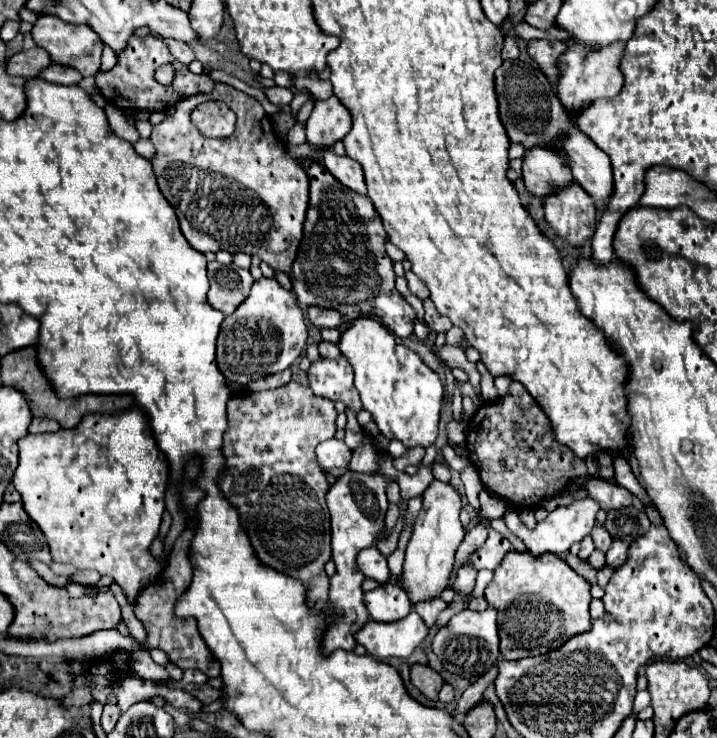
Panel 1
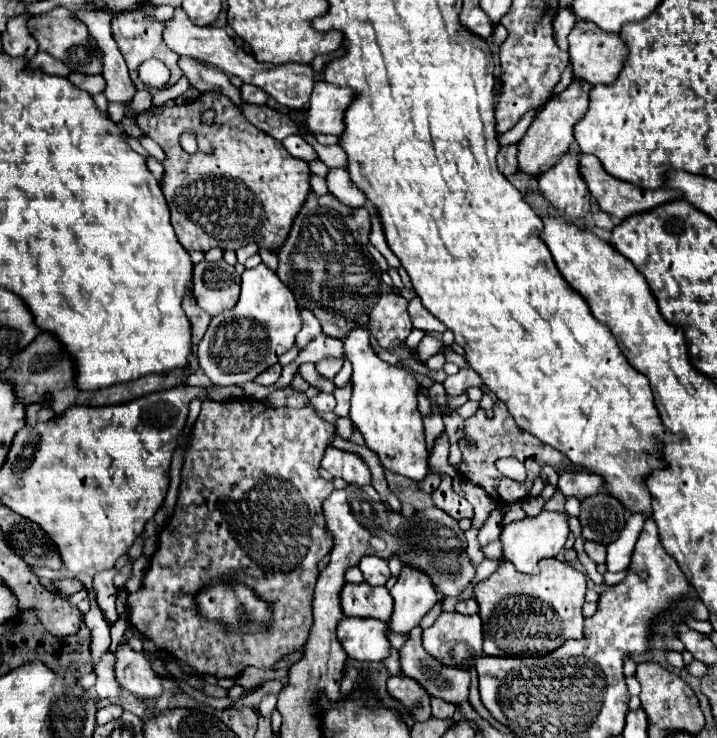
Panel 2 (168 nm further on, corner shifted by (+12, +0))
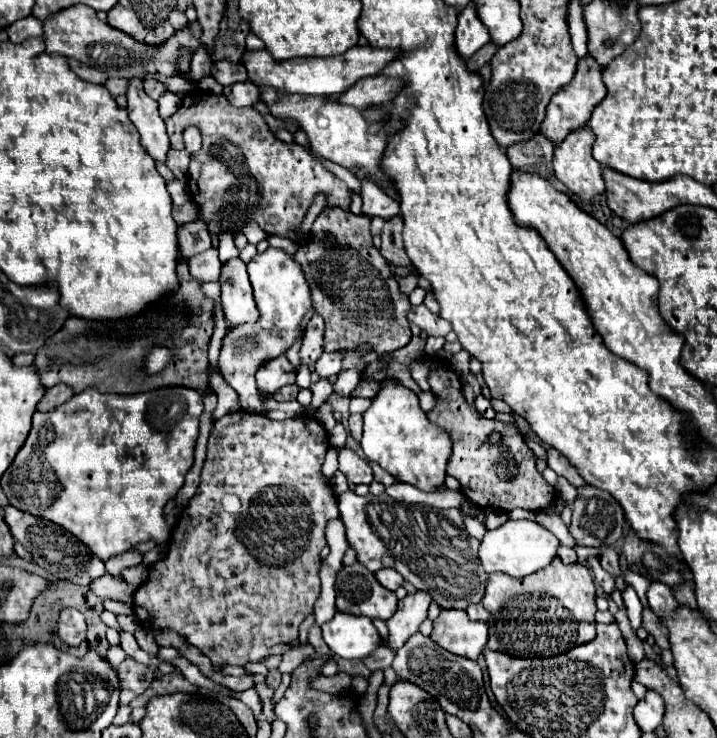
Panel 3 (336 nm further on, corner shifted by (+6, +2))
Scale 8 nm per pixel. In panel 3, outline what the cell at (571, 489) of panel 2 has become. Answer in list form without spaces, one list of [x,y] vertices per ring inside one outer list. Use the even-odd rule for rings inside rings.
[[[550,448],[548,450],[548,466],[558,474],[558,476],[564,476],[572,486],[576,488],[582,488],[586,486],[586,482],[582,480],[582,476],[578,474],[578,470],[574,470],[574,466],[568,462],[566,456],[562,456],[558,450]]]

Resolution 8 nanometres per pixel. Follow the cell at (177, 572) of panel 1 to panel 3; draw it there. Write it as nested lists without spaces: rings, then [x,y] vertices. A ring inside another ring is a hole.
[[[238,410],[238,412],[232,412],[232,414],[218,418],[210,430],[200,486],[198,486],[196,494],[190,498],[190,502],[184,510],[184,516],[178,522],[178,530],[174,530],[174,538],[170,538],[166,554],[148,568],[146,584],[142,584],[134,592],[134,614],[140,622],[140,626],[148,632],[160,632],[166,628],[178,632],[192,646],[196,646],[204,656],[208,656],[214,666],[226,666],[226,664],[244,666],[248,662],[262,662],[268,658],[268,654],[270,654],[268,650],[272,646],[290,644],[292,640],[296,640],[300,624],[304,622],[304,618],[314,614],[314,604],[320,598],[320,566],[322,566],[320,550],[328,544],[326,542],[326,524],[340,516],[332,486],[330,486],[328,478],[322,474],[326,450],[328,450],[328,434],[320,426],[320,422],[316,418],[310,418],[310,416],[296,416],[296,418],[288,418],[288,420],[278,422],[278,420],[272,420],[272,418],[258,414],[258,412]],[[226,494],[238,496],[238,500],[240,500],[238,514],[228,514],[224,510],[222,498]]]

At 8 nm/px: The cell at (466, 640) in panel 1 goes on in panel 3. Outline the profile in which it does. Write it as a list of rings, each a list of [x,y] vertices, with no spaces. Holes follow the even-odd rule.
[[[442,610],[430,638],[452,654],[478,660],[488,642],[488,626],[470,620],[464,610]]]

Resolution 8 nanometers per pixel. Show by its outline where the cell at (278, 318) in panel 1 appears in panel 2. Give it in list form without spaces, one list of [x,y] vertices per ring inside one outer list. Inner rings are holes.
[[[262,262],[252,270],[244,270],[242,294],[236,308],[210,320],[210,326],[198,346],[200,368],[216,386],[234,386],[254,380],[294,346],[294,338],[300,328],[300,306],[290,288]]]

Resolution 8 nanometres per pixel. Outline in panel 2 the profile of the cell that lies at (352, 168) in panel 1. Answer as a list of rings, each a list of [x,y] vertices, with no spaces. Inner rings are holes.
[[[330,168],[328,172],[328,188],[330,192],[346,206],[350,208],[362,208],[368,204],[368,198],[364,196],[364,192],[350,180],[348,170],[344,168]]]

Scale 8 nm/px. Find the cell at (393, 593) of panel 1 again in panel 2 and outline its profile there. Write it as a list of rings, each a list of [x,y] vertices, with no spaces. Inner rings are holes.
[[[346,582],[340,592],[340,606],[344,616],[360,616],[360,618],[376,618],[388,622],[392,616],[394,600],[388,588],[372,588],[370,584],[350,584]]]

